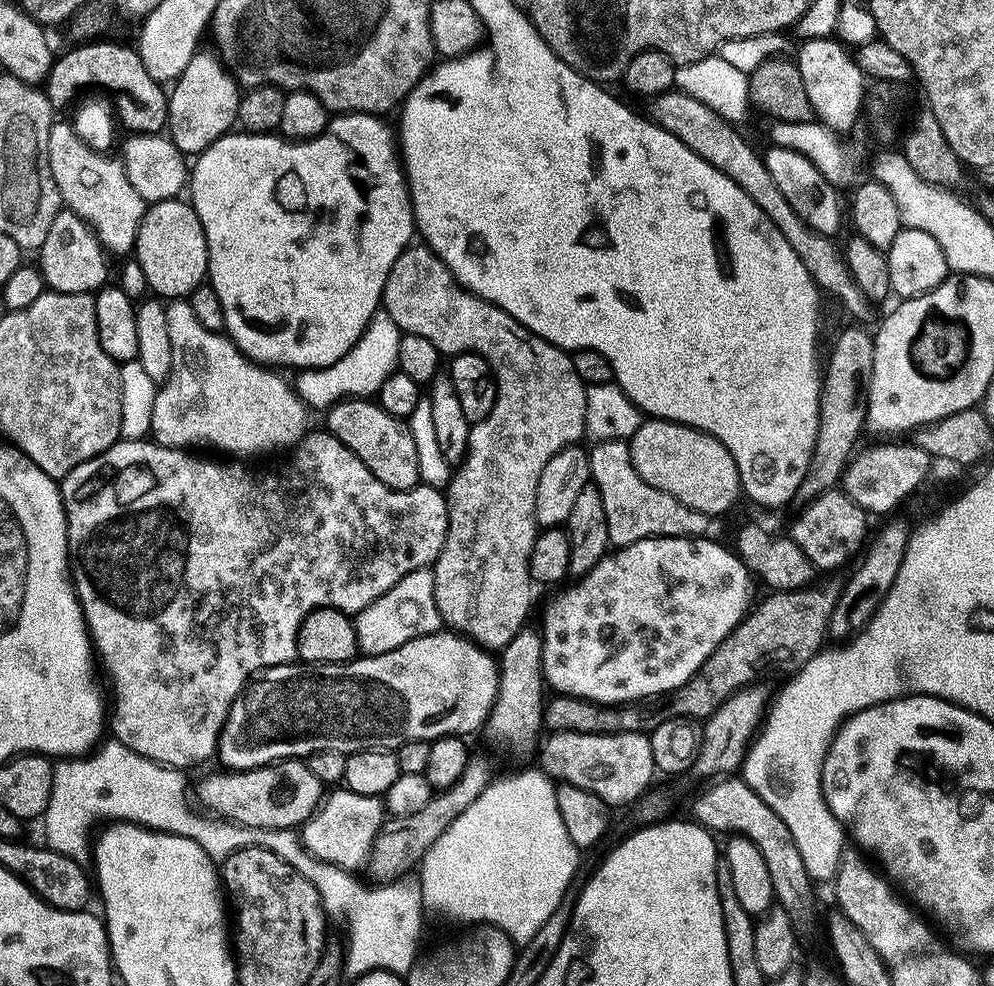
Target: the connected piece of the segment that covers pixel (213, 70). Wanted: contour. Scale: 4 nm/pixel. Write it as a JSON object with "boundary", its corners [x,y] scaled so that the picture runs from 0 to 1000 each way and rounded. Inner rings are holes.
{"boundary":[[[202,51],[176,82],[169,98],[168,137],[186,159],[199,160],[215,144],[230,137],[239,126],[243,90],[216,52]],[[214,53],[214,54],[213,54]],[[177,89],[177,90],[176,90]],[[234,129],[234,130],[233,130]]]}

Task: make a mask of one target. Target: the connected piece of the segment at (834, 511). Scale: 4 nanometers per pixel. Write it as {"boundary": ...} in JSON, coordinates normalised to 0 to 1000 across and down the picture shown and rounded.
{"boundary":[[[840,497],[827,501],[808,518],[809,520],[797,531],[795,547],[812,562],[815,570],[826,581],[847,576],[861,563],[864,565],[870,559],[875,548],[875,541],[873,542],[875,523],[853,504],[852,499]]]}

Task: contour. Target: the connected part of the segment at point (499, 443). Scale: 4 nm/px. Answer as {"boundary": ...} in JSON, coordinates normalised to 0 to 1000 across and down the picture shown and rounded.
{"boundary":[[[430,249],[409,252],[400,262],[400,266],[396,266],[396,274],[392,274],[392,282],[388,286],[384,312],[385,315],[392,318],[392,323],[396,323],[396,327],[402,332],[403,338],[421,339],[421,343],[430,343],[432,347],[437,347],[437,351],[441,351],[444,362],[464,361],[466,357],[476,357],[482,361],[488,361],[497,375],[500,387],[503,388],[503,403],[493,420],[493,424],[489,424],[484,430],[476,433],[475,439],[472,440],[471,461],[466,470],[462,472],[461,478],[455,484],[454,491],[449,496],[451,545],[449,546],[449,554],[437,573],[439,582],[437,586],[437,602],[439,603],[439,614],[443,620],[444,630],[454,640],[464,645],[470,645],[475,652],[482,653],[484,657],[496,663],[506,662],[507,657],[513,655],[513,651],[517,651],[519,644],[528,640],[530,633],[527,632],[530,631],[531,624],[535,621],[535,599],[537,599],[537,593],[535,583],[533,582],[533,566],[537,562],[537,550],[541,543],[539,527],[541,493],[545,486],[546,478],[549,477],[553,467],[557,466],[562,458],[580,453],[586,447],[584,445],[589,445],[591,439],[592,394],[586,383],[582,382],[581,376],[578,375],[576,362],[572,358],[565,353],[557,352],[557,350],[549,347],[541,339],[534,337],[529,331],[522,329],[513,318],[509,318],[509,314],[489,306],[483,300],[476,300],[471,293],[466,292],[459,285],[455,275]]]}

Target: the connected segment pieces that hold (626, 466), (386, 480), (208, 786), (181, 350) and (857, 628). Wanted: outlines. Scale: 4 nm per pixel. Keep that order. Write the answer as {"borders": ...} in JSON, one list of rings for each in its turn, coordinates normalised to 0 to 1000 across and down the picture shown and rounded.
{"borders":[[[[609,446],[596,454],[595,490],[606,501],[610,527],[614,529],[614,553],[617,557],[633,556],[647,548],[698,548],[708,546],[718,531],[717,524],[687,512],[682,505],[667,500],[648,489],[636,468],[633,451],[627,446]]],[[[373,405],[339,408],[329,415],[328,422],[330,422],[329,437],[341,444],[363,467],[368,477],[372,477],[372,481],[376,481],[376,485],[380,485],[380,489],[384,489],[392,498],[415,499],[424,494],[421,453],[416,448],[415,431],[410,426],[401,426],[388,420],[388,416],[384,416],[381,409]]],[[[285,771],[282,775],[273,775],[272,777],[261,779],[255,783],[230,783],[225,781],[222,782],[222,784],[222,787],[209,787],[202,793],[201,811],[210,819],[208,823],[212,825],[214,829],[240,836],[242,840],[261,840],[268,844],[289,844],[291,842],[301,841],[303,838],[309,836],[310,833],[322,823],[328,810],[328,796],[320,791],[316,783],[310,779],[310,776],[306,771]]],[[[174,304],[167,311],[167,328],[171,339],[173,377],[158,397],[155,408],[153,442],[164,454],[205,456],[218,454],[230,458],[233,465],[249,465],[277,454],[293,455],[306,445],[310,434],[311,415],[298,400],[293,388],[285,385],[281,376],[257,369],[249,364],[228,340],[213,338],[200,326],[190,305]]],[[[894,528],[881,545],[874,551],[867,574],[860,580],[852,594],[848,595],[845,608],[842,609],[840,621],[836,627],[834,644],[841,651],[858,648],[867,638],[870,638],[893,604],[906,580],[907,570],[914,554],[918,535],[909,529]]]]}

